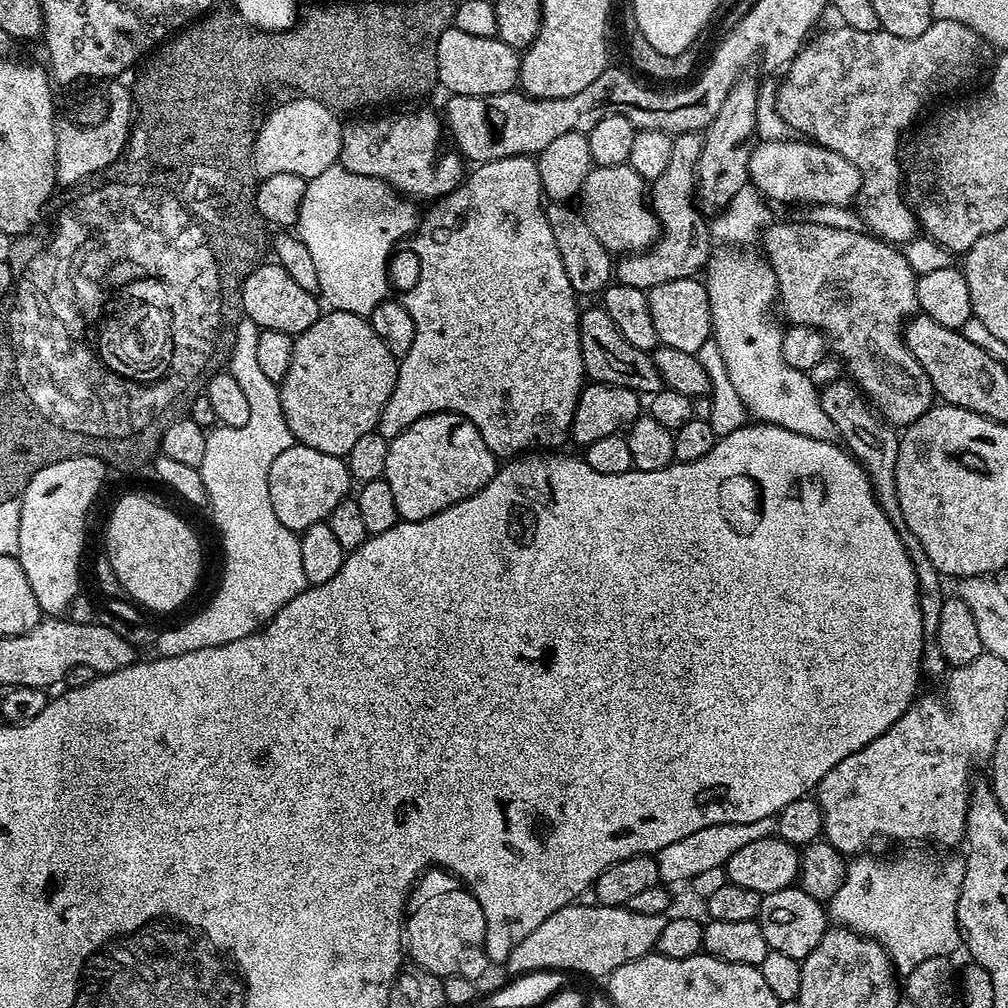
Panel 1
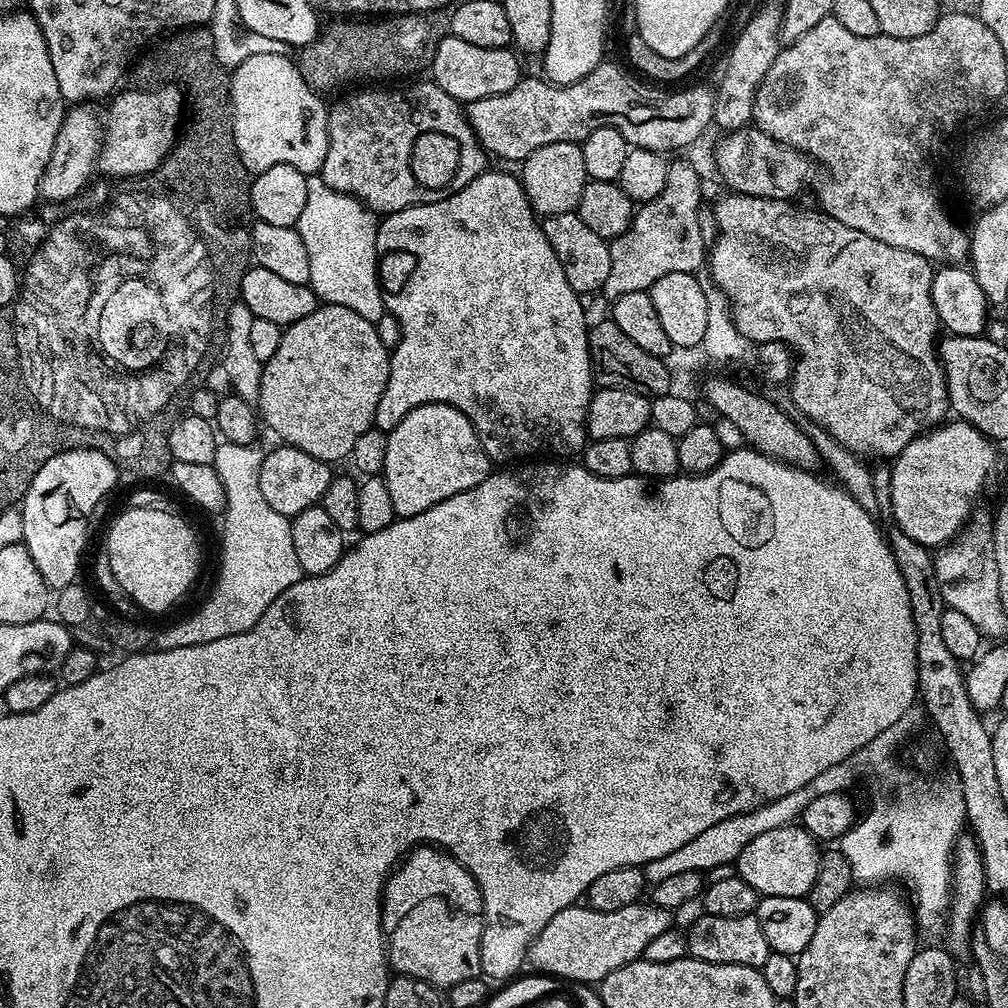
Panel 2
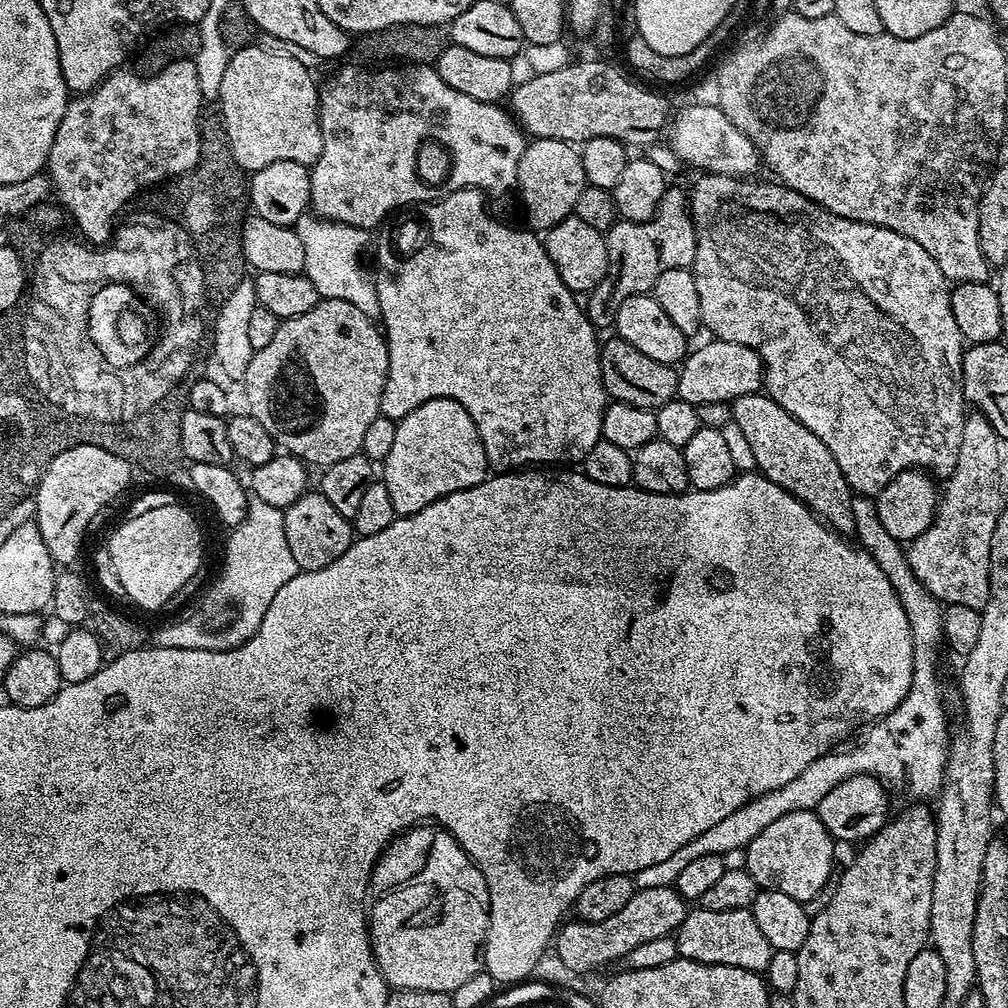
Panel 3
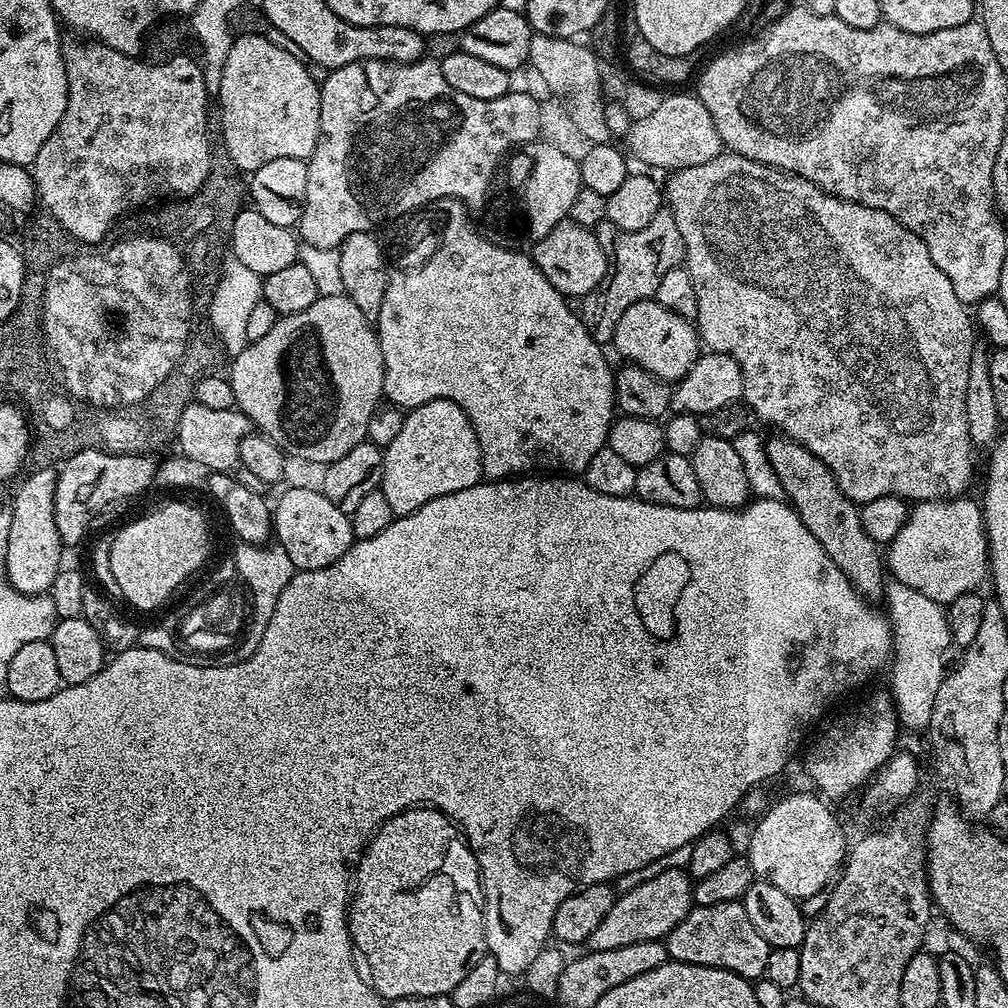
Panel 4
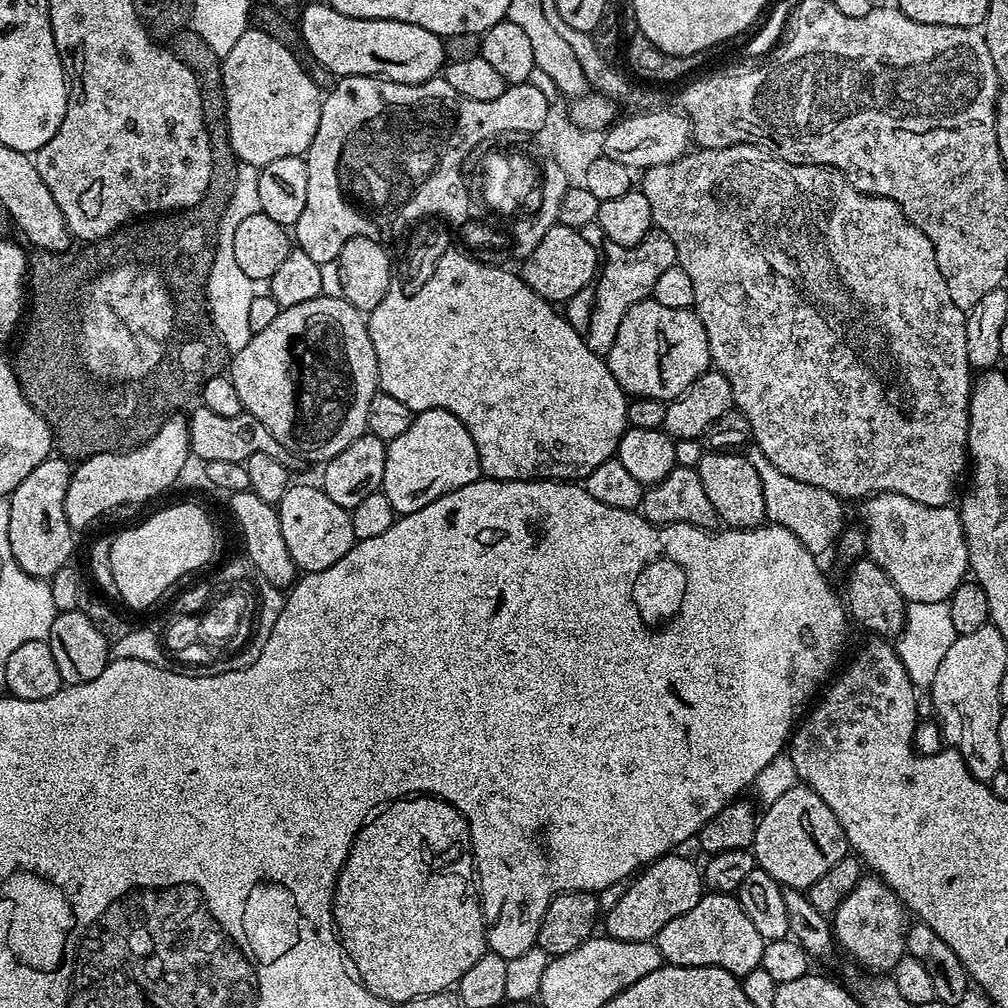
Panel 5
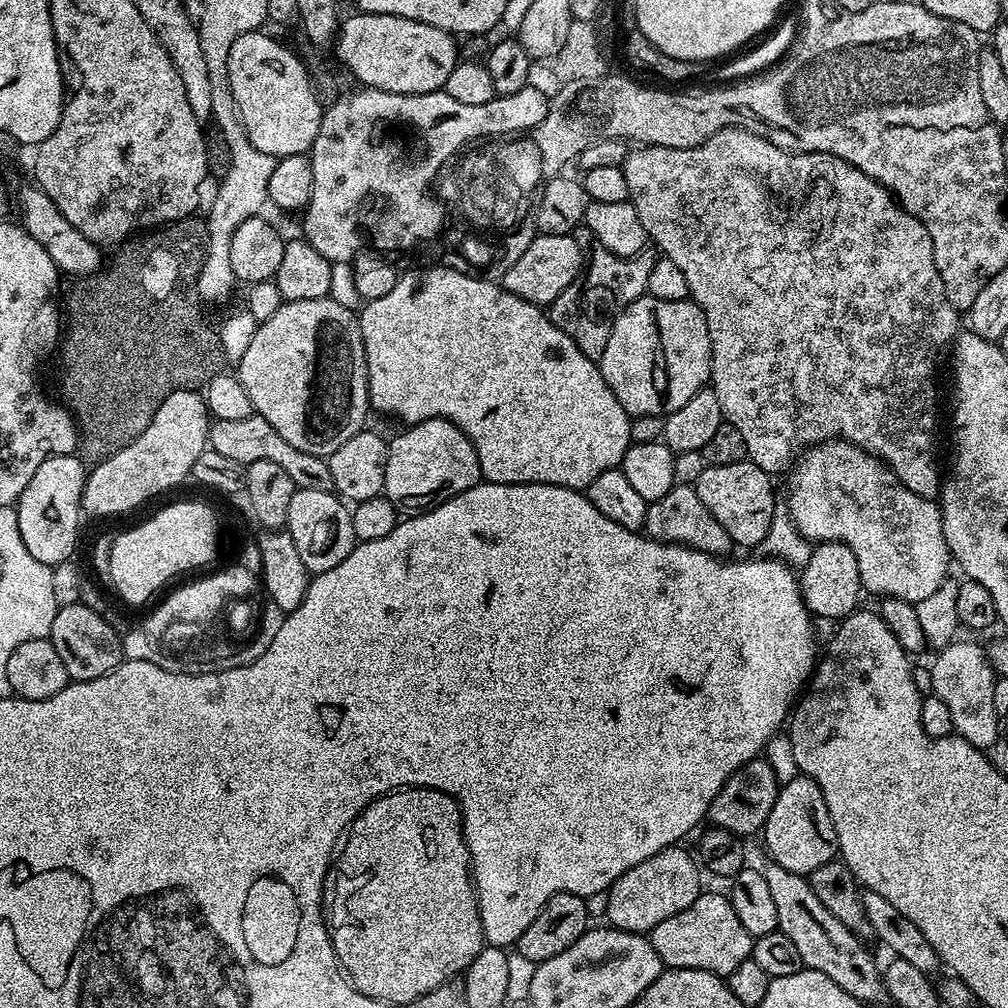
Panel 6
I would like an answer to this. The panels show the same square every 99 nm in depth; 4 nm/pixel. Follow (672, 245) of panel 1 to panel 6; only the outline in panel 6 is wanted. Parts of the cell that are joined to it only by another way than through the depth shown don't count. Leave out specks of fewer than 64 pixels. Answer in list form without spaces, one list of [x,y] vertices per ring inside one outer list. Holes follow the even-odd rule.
[[[584,223],[578,225],[570,235],[584,252],[586,263],[580,276],[574,278],[574,282],[570,282],[570,286],[566,286],[566,290],[562,290],[552,304],[547,305],[546,311],[562,334],[570,334],[570,338],[574,338],[574,346],[578,346],[582,354],[598,362],[602,358],[602,350],[606,350],[606,341],[610,338],[610,330],[614,330],[618,314],[630,302],[647,293],[648,275],[650,270],[654,270],[657,257],[648,250],[637,256],[615,256],[594,238]]]

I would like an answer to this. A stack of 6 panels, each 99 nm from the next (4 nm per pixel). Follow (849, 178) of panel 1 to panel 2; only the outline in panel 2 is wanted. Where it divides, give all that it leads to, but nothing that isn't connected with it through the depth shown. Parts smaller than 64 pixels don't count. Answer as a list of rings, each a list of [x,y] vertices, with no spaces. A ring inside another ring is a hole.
[[[755,126],[732,130],[716,148],[716,168],[733,193],[771,200],[792,200],[808,184],[814,161],[804,152],[770,138]]]

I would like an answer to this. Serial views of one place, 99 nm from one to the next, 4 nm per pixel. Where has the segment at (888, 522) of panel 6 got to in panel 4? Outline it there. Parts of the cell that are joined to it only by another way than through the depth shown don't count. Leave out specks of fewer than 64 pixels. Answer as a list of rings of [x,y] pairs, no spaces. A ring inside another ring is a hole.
[[[967,495],[955,500],[922,500],[911,505],[908,521],[886,548],[891,579],[947,605],[961,594],[975,592],[989,575],[988,535],[984,533],[981,505]]]

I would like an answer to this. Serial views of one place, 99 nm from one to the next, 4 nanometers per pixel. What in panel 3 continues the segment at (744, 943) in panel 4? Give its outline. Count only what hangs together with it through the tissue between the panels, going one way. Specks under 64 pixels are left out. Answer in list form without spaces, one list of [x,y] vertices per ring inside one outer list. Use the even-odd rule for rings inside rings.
[[[696,906],[688,913],[688,917],[680,923],[674,933],[676,951],[679,959],[693,960],[703,964],[721,964],[722,966],[738,966],[742,970],[750,970],[761,974],[767,973],[768,963],[774,949],[762,935],[758,922],[754,922],[751,908],[742,910],[706,910]]]

